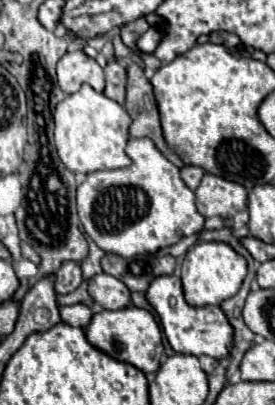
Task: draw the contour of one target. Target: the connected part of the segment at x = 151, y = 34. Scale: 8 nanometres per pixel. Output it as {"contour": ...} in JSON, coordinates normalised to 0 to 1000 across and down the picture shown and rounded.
{"contour":[[[545,67],[545,72],[502,96],[495,111],[502,111],[509,126],[524,126],[524,131],[553,131],[553,126],[567,121],[567,111],[589,101],[589,91],[596,91],[596,86],[589,86],[589,77],[582,77],[575,67]]]}

